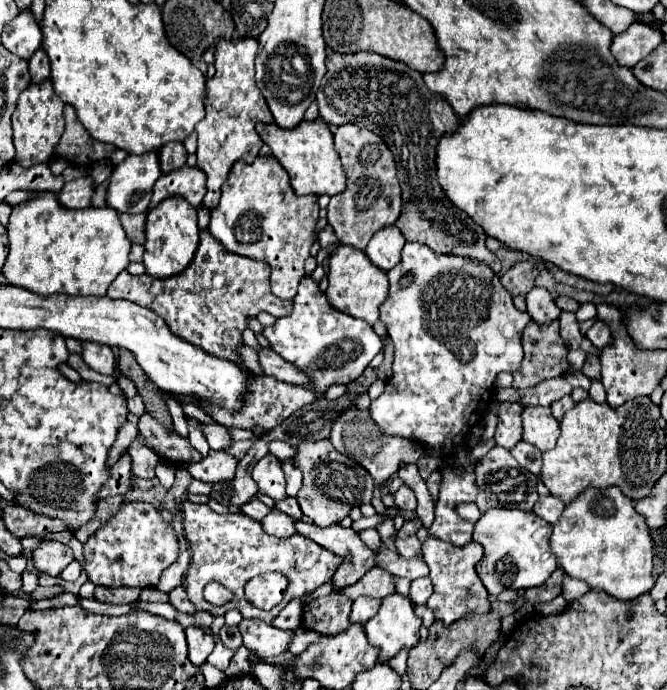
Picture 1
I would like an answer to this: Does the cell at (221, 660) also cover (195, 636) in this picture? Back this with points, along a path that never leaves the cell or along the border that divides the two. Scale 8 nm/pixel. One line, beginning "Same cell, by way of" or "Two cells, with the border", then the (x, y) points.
Two cells, with the border (203, 630), (204, 632), (206, 632), (206, 634), (212, 636), (214, 642), (216, 643), (215, 648), (213, 652), (208, 656), (207, 661)

